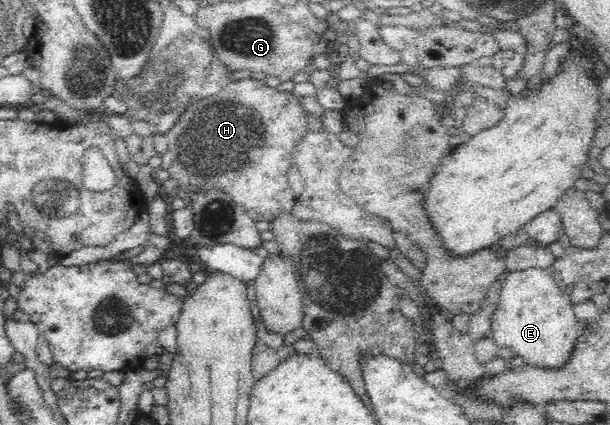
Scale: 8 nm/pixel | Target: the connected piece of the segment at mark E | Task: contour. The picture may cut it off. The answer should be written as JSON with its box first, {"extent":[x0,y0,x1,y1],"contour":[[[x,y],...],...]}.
{"extent":[491,269,582,369],"contour":[[[548,269],[511,271],[502,281],[497,307],[491,316],[492,339],[499,347],[510,346],[525,363],[543,369],[560,368],[570,358],[582,331],[573,305]]]}

